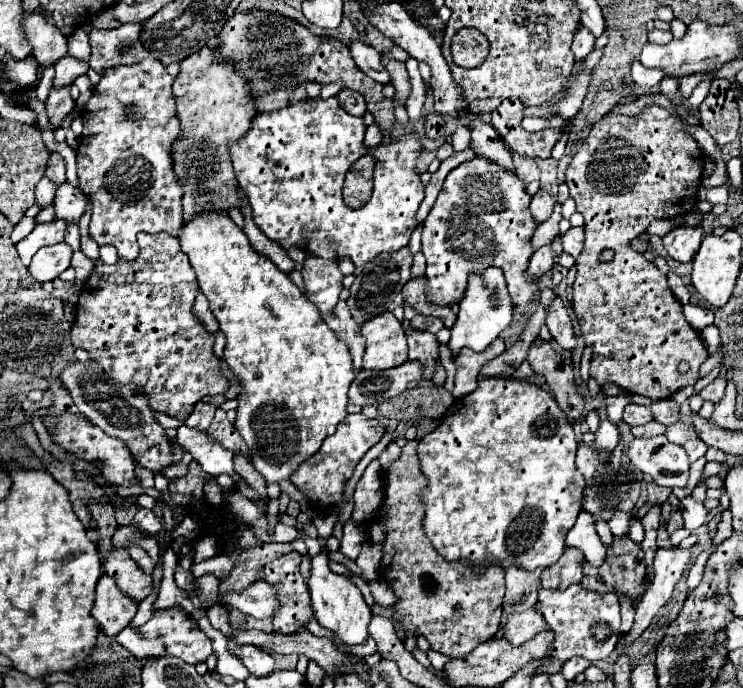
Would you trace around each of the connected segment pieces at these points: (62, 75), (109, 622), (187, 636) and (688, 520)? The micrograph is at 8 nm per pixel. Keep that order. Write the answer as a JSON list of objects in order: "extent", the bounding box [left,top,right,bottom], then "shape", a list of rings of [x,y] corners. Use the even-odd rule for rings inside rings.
[{"extent":[53,54,89,88],"shape":[[[67,54],[67,56],[61,58],[61,62],[55,64],[55,70],[57,70],[57,74],[55,74],[55,80],[53,80],[53,88],[59,88],[63,84],[73,84],[73,80],[77,76],[87,74],[89,66],[87,66],[85,60],[77,60],[77,58]]]},{"extent":[91,574,137,636],"shape":[[[103,574],[97,582],[95,590],[95,602],[91,608],[91,616],[99,622],[101,630],[107,636],[115,636],[119,630],[123,630],[137,612],[137,602],[127,596],[113,578]]]},{"extent":[139,610,213,664],"shape":[[[179,610],[155,614],[147,624],[139,628],[139,632],[147,638],[163,636],[167,654],[183,658],[189,664],[203,662],[213,652],[211,640],[195,628],[195,622],[189,614]]]},{"extent":[680,498,709,530],"shape":[[[687,498],[685,502],[680,504],[680,508],[684,527],[687,530],[697,530],[699,526],[703,526],[707,522],[707,516],[709,516],[709,510],[703,506],[703,502],[696,502],[691,498]]]}]

